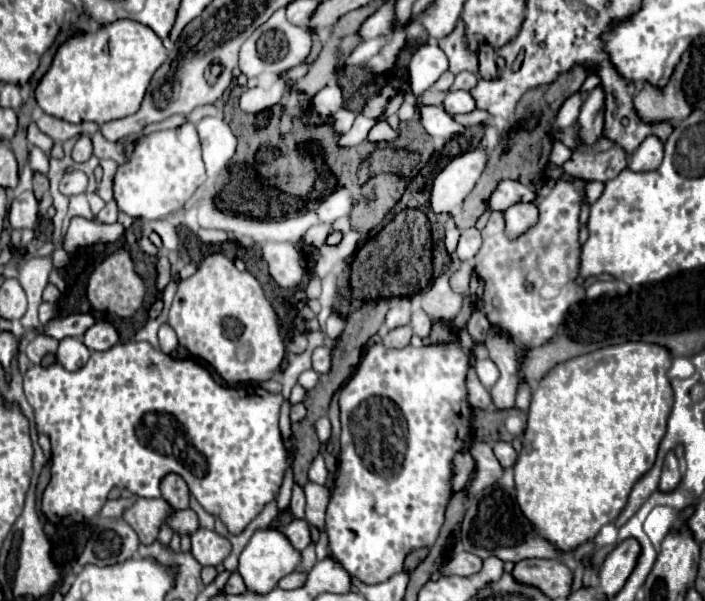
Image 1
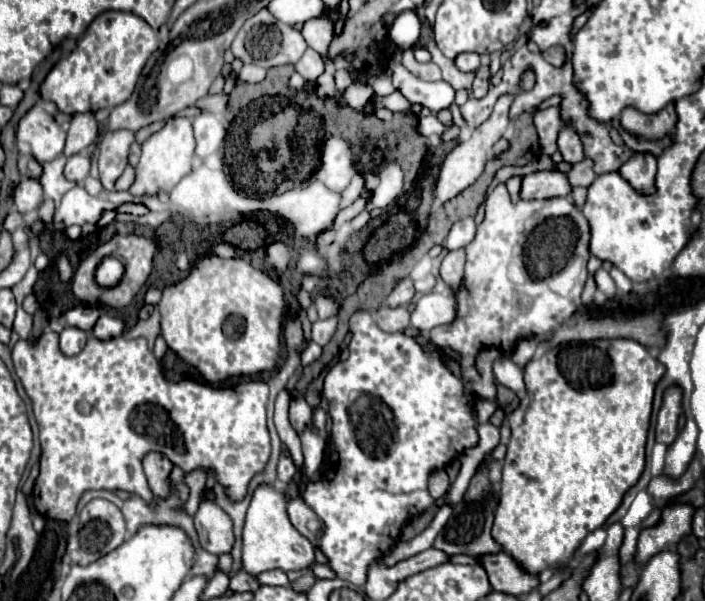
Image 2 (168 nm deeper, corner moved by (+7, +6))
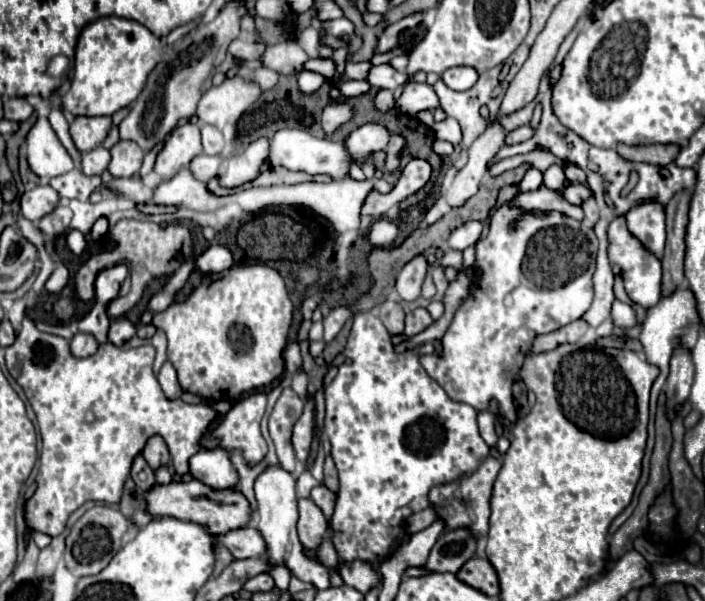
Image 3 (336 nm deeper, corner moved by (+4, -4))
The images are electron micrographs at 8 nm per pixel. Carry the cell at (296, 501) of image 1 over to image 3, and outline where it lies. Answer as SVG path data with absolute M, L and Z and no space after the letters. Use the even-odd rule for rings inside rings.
M284 388L278 402L274 404L274 410L268 420L270 438L276 446L280 466L286 468L288 472L296 470L294 448L292 448L290 438L292 438L292 428L302 414L302 408L304 408L304 402L298 398L298 394L292 388Z

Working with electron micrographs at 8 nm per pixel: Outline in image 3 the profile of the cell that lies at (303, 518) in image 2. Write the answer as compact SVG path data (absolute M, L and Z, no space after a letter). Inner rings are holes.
M298 500L298 510L300 510L298 520L300 542L306 548L316 548L328 530L328 520L312 500Z

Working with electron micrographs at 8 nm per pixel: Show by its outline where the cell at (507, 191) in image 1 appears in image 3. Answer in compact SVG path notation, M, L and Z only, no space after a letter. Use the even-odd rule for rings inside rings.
M568 184L564 190L562 190L564 198L570 202L570 204L576 204L580 206L582 202L586 202L592 194L592 190L586 186L586 184Z

